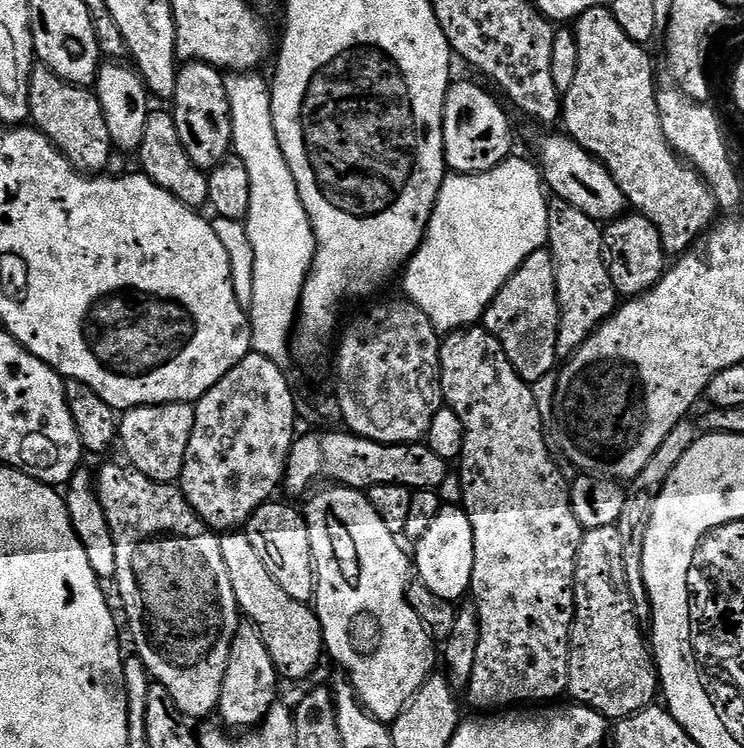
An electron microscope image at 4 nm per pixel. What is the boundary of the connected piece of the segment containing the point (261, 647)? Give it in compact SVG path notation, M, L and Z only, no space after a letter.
M241 622L230 646L230 662L226 662L226 678L222 682L218 716L225 720L223 723L229 729L255 729L263 724L266 714L277 703L276 680L278 673L270 658L270 650L266 650L266 642L262 642L262 634L258 634L252 624Z

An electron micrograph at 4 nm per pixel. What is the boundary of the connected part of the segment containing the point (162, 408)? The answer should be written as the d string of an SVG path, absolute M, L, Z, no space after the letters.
M144 404L141 408L127 409L118 420L118 444L128 455L127 463L154 482L176 484L186 462L186 446L190 446L195 417L196 409L192 404Z

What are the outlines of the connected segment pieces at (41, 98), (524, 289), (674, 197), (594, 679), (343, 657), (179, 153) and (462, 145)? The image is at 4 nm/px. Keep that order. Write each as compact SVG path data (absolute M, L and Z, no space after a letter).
M36 66L30 78L30 117L36 131L62 153L81 174L100 174L114 151L110 130L91 87L71 84L49 68Z
M541 250L530 254L530 258L518 266L516 273L484 309L482 324L490 335L498 338L506 358L527 384L534 386L542 378L553 375L558 364L556 347L560 307L556 293L556 267L551 252Z
M611 7L586 10L574 22L574 31L578 44L578 75L574 78L574 86L570 86L570 90L562 96L562 124L568 127L565 128L567 135L577 140L592 156L599 158L610 170L614 182L618 182L629 205L639 215L654 222L660 231L665 253L687 253L693 247L691 244L709 231L710 225L717 219L718 209L707 182L691 164L677 156L670 142L666 142L666 134L662 134L656 101L658 81L652 73L649 49L626 38L622 26L614 22Z
M615 526L611 528L590 528L587 529L580 543L578 558L576 559L576 616L572 620L572 635L568 645L568 665L570 666L570 678L568 679L567 695L573 696L577 705L593 708L598 714L602 714L609 722L619 722L628 716L638 714L642 709L649 707L652 700L658 696L658 673L654 663L653 653L646 643L646 636L642 633L641 625L636 618L636 611L630 598L630 586L626 586L626 562L622 558L622 534L618 534Z
M328 486L325 492L317 491L311 497L308 508L306 507L306 519L308 521L308 529L310 530L310 550L312 551L312 564L316 567L316 594L314 597L314 607L316 617L320 619L320 625L324 631L324 646L329 657L333 656L342 667L348 671L347 679L353 688L356 689L356 698L364 705L364 708L375 719L380 720L383 724L391 725L393 720L398 719L402 714L402 710L414 698L414 694L428 681L428 677L433 675L432 668L438 664L438 652L432 649L434 645L434 637L424 624L420 621L420 616L414 609L408 605L408 600L404 595L408 592L408 575L411 577L414 572L414 564L406 553L400 549L401 541L398 539L397 533L386 530L386 522L382 522L382 518L378 518L378 510L374 510L374 506L368 500L367 495L363 491L355 488L346 488L343 486Z
M149 111L146 118L146 134L142 134L142 142L138 149L138 157L143 175L148 176L162 190L166 190L178 202L182 202L188 208L203 209L208 202L210 186L208 185L208 172L205 169L194 166L190 162L190 154L182 147L178 138L178 130L174 126L174 118L171 111Z
M458 80L449 87L444 103L444 162L453 173L473 176L476 172L485 172L498 166L513 155L512 124L504 113L505 105L487 87L479 88L468 80Z

